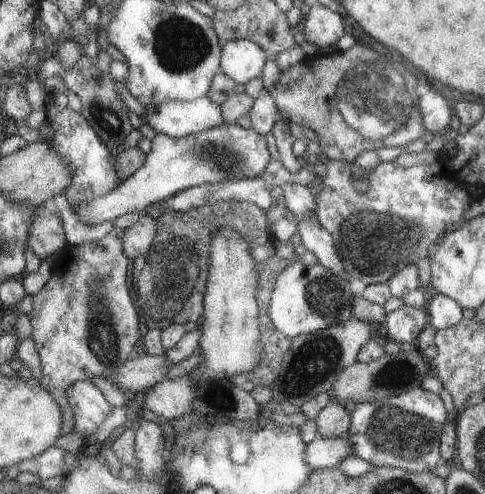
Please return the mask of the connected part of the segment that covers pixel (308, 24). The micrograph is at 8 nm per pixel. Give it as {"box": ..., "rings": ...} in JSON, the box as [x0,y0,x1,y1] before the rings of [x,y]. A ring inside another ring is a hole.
{"box":[298,4,345,50],"rings":[[[320,4],[312,5],[307,10],[298,28],[305,42],[320,50],[331,46],[345,32],[339,14]]]}

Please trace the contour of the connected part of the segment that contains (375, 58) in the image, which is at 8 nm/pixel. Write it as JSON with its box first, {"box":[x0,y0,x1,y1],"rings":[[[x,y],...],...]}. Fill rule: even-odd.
{"box":[269,43,426,163],"rings":[[[355,43],[347,50],[304,57],[291,68],[279,70],[269,96],[273,98],[283,121],[300,124],[317,134],[320,152],[326,159],[351,163],[360,152],[383,146],[399,147],[424,137],[426,133],[421,124],[415,85],[416,79],[405,76],[399,62],[393,62],[391,58],[381,56],[375,50]]]}

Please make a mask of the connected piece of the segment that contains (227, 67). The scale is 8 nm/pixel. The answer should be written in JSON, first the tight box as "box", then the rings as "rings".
{"box":[219,39,268,85],"rings":[[[231,39],[220,45],[219,71],[227,78],[244,85],[261,75],[268,55],[247,39]]]}

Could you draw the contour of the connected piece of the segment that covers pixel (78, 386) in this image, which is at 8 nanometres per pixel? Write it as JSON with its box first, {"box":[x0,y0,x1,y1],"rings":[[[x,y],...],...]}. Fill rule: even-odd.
{"box":[63,379,111,438],"rings":[[[90,379],[71,384],[65,388],[63,397],[72,415],[72,428],[82,438],[91,436],[91,432],[107,418],[111,408]]]}

